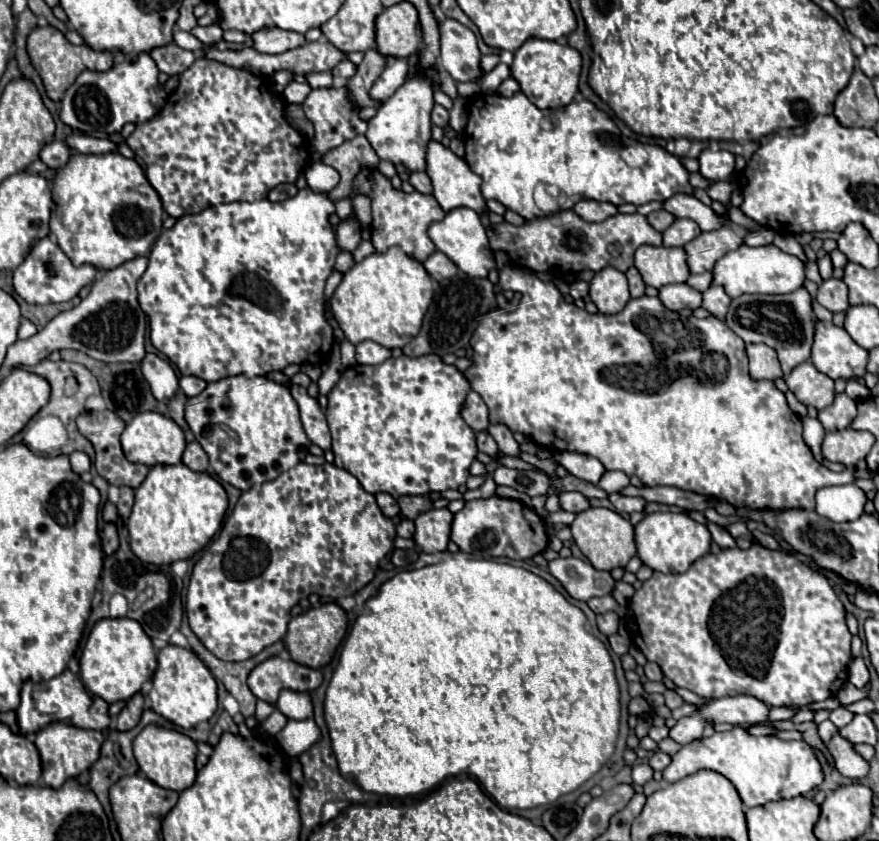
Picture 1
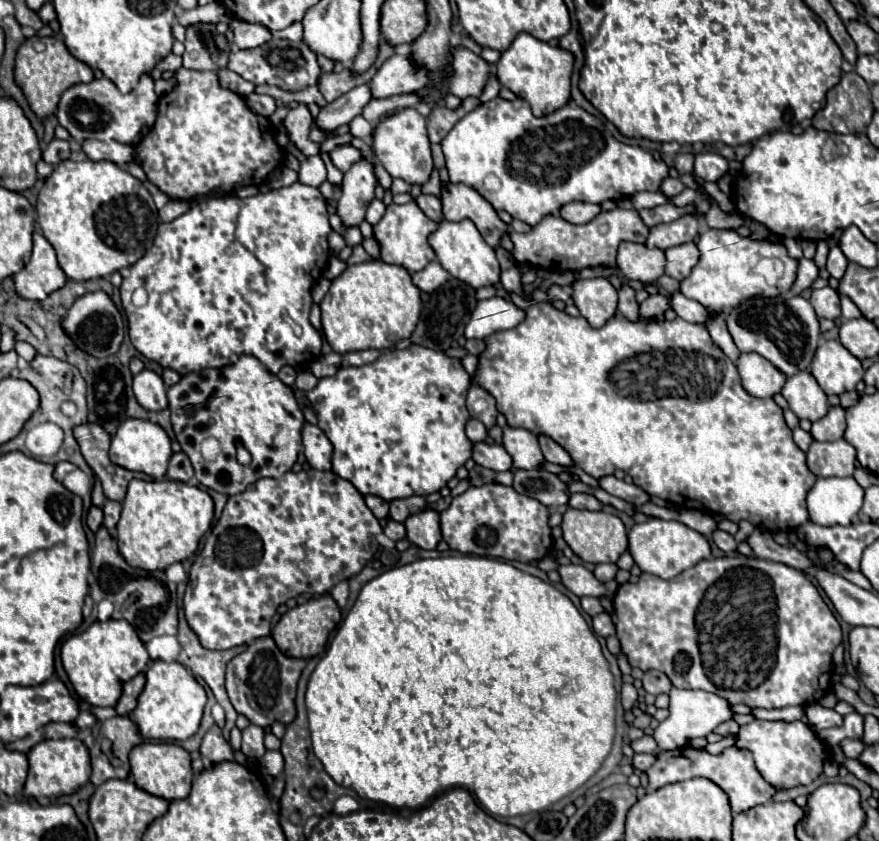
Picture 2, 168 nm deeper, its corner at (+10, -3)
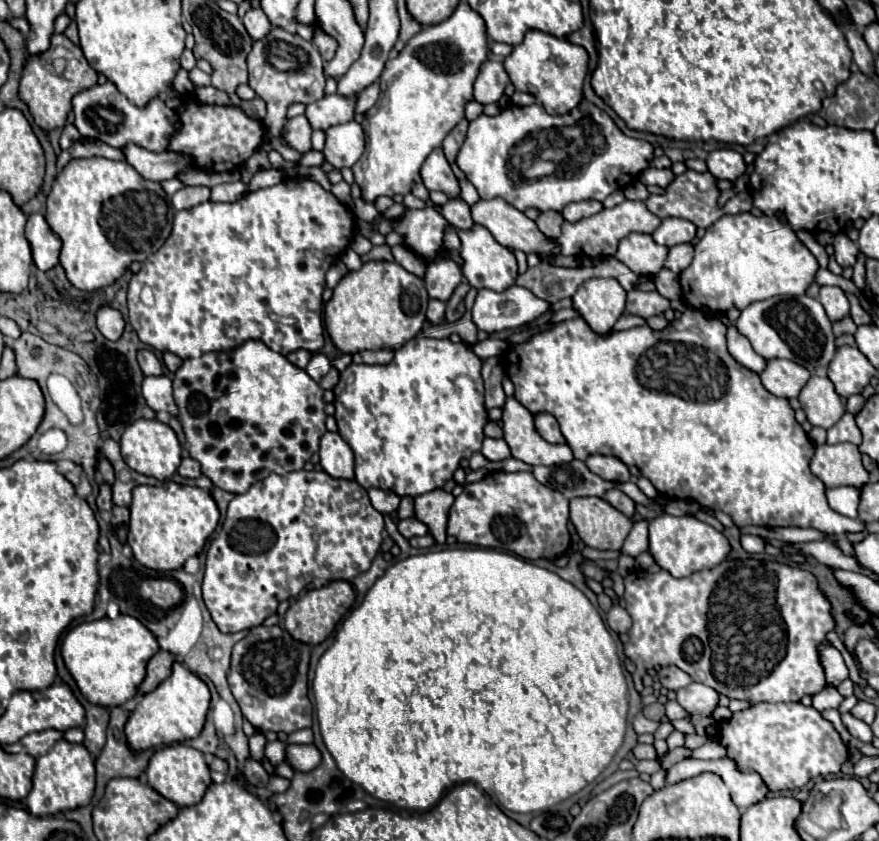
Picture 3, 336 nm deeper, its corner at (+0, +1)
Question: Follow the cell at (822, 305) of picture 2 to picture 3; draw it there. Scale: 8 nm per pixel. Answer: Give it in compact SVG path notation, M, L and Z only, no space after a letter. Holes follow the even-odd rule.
M822 286L818 300L822 302L822 306L832 322L850 314L850 302L848 302L846 294L836 286Z

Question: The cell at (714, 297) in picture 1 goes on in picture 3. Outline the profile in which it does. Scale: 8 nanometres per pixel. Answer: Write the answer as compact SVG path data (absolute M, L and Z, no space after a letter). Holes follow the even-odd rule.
M728 326L726 340L728 340L728 352L734 356L734 360L738 360L742 366L746 366L752 372L762 372L762 368L766 366L766 360L752 350L750 342L746 340L746 336L738 332L736 326Z

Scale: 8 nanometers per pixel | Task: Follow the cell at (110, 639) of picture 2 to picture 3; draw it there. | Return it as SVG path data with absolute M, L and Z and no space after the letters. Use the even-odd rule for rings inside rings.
M120 614L116 620L100 618L72 628L62 642L62 658L82 696L98 706L114 708L136 696L148 660L160 650L154 634L134 616Z

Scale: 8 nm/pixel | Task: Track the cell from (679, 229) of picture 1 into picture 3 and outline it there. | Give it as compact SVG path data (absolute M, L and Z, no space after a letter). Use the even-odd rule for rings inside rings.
M664 218L662 224L652 232L652 238L662 246L676 246L692 242L696 238L696 226L684 218Z

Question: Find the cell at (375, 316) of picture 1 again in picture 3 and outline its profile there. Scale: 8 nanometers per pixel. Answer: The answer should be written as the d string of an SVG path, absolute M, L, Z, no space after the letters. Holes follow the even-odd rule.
M366 262L360 270L348 272L334 288L332 300L326 304L326 330L340 352L354 354L362 350L396 350L412 340L426 322L428 292L422 278L406 272L396 262ZM404 296L410 296L410 312L404 308Z

